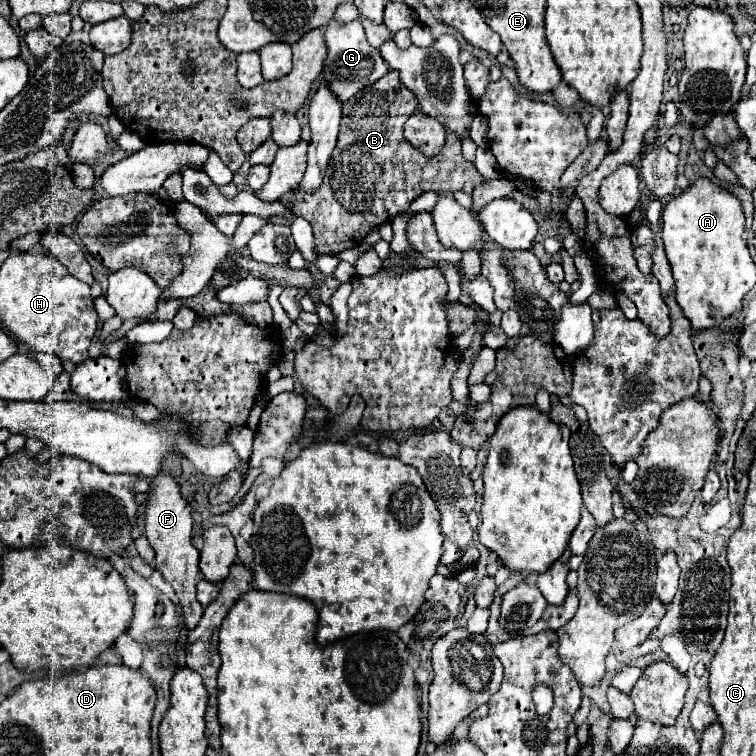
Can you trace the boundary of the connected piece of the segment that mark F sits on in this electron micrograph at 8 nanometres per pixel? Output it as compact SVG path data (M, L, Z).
M160 472L160 476L152 478L152 490L148 490L148 496L150 496L150 502L144 512L144 520L146 520L144 536L148 538L150 546L156 552L154 568L174 588L180 608L182 608L186 630L192 632L198 626L198 622L204 614L204 608L196 600L196 576L198 576L198 554L200 552L192 546L190 506L182 500L176 480L172 476L164 476L162 472Z

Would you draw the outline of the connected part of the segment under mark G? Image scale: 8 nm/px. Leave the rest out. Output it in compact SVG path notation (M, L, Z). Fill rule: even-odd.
M330 20L324 36L326 36L328 56L326 56L326 62L324 62L322 78L330 84L332 92L342 102L352 98L358 90L374 84L376 80L380 80L388 72L388 64L380 56L380 52L368 44L364 28L360 26L358 20L354 20L350 24L344 24L344 26L338 26L334 20Z

